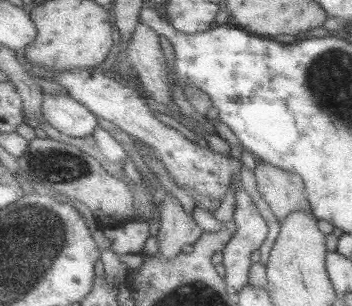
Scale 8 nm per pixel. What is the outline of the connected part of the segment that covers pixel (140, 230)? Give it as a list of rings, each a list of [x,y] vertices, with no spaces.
[[[132,221],[124,222],[120,228],[106,228],[104,232],[115,253],[142,254],[155,231],[153,222]]]

